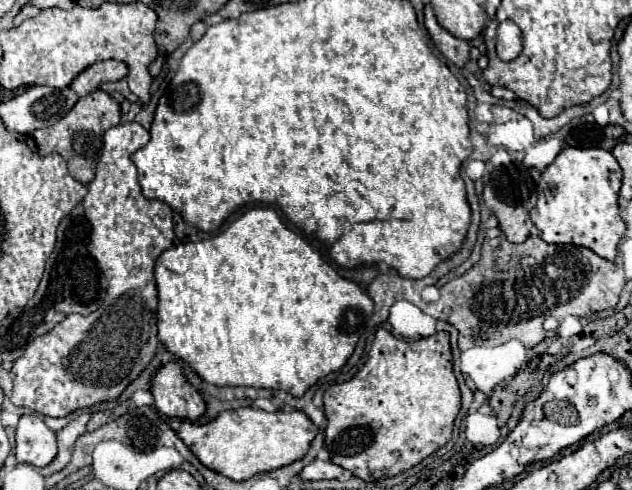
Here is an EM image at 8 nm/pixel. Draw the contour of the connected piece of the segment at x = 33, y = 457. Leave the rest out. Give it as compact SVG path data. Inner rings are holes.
M36 413L24 415L16 427L16 459L34 467L46 467L56 457L56 433Z

